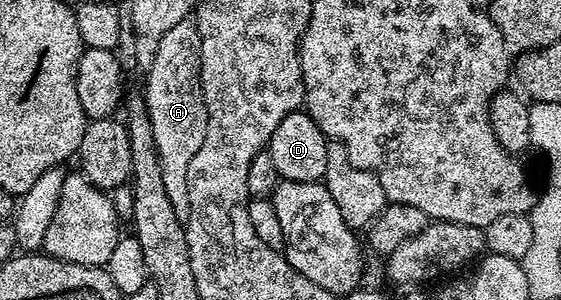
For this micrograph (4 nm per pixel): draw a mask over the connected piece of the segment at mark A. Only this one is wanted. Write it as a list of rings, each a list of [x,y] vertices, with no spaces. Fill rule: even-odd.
[[[195,18],[178,21],[178,25],[162,37],[154,65],[150,65],[146,79],[148,84],[142,88],[142,94],[150,113],[150,125],[154,125],[154,141],[158,145],[162,165],[162,185],[166,185],[166,197],[170,197],[170,205],[174,205],[174,213],[187,220],[190,213],[190,161],[194,153],[202,149],[208,124],[204,90],[200,84],[200,34]]]

